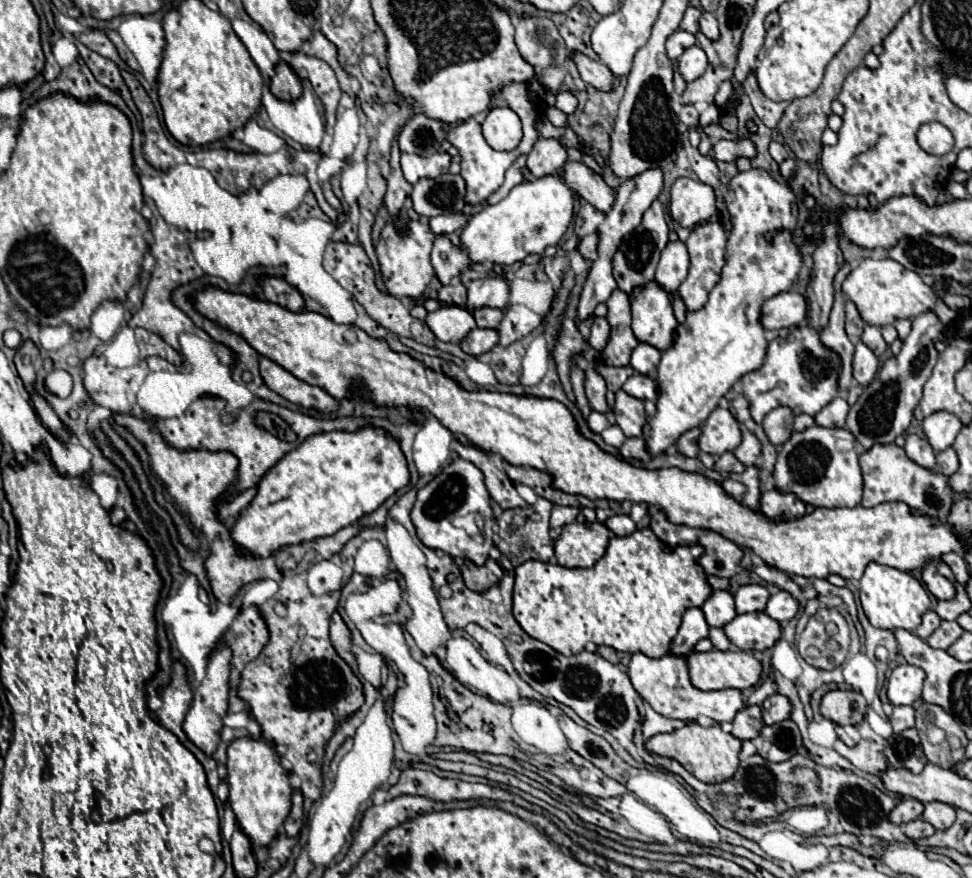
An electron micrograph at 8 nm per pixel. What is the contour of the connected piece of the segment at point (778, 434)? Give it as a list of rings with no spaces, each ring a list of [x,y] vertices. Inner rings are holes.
[[[784,406],[772,410],[764,416],[762,428],[764,428],[768,440],[772,442],[772,446],[782,446],[792,436],[792,422],[794,422],[794,416]]]

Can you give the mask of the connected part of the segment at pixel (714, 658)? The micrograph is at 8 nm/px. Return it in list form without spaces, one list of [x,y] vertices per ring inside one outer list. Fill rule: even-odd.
[[[710,650],[690,652],[688,658],[690,682],[698,690],[724,690],[724,688],[750,688],[760,680],[760,662],[742,650]]]

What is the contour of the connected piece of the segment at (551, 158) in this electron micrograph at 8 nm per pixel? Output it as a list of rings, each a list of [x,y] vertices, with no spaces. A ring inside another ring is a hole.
[[[538,138],[532,152],[528,154],[528,170],[532,176],[542,178],[554,174],[568,160],[568,150],[562,144],[562,138]]]

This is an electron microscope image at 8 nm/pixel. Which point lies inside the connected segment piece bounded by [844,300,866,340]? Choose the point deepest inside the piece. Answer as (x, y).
(854, 324)

